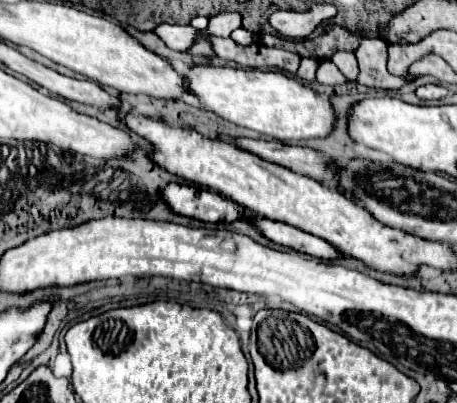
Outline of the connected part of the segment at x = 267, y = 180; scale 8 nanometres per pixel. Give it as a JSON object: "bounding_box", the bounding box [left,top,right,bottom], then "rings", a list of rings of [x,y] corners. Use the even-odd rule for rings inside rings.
{"bounding_box":[119,113,435,275],"rings":[[[119,113],[119,117],[129,125],[131,131],[139,133],[155,145],[153,159],[163,169],[181,175],[197,185],[221,191],[235,203],[249,207],[255,215],[271,221],[281,221],[299,227],[301,231],[315,237],[321,237],[337,247],[341,255],[357,259],[369,269],[391,275],[413,275],[419,265],[425,263],[423,257],[431,257],[431,247],[435,247],[431,245],[433,241],[425,241],[379,223],[367,209],[347,199],[337,189],[309,179],[307,175],[299,175],[281,165],[263,161],[257,155],[235,147],[233,143],[211,139],[195,129],[169,127],[159,119],[133,117],[131,113]]]}

